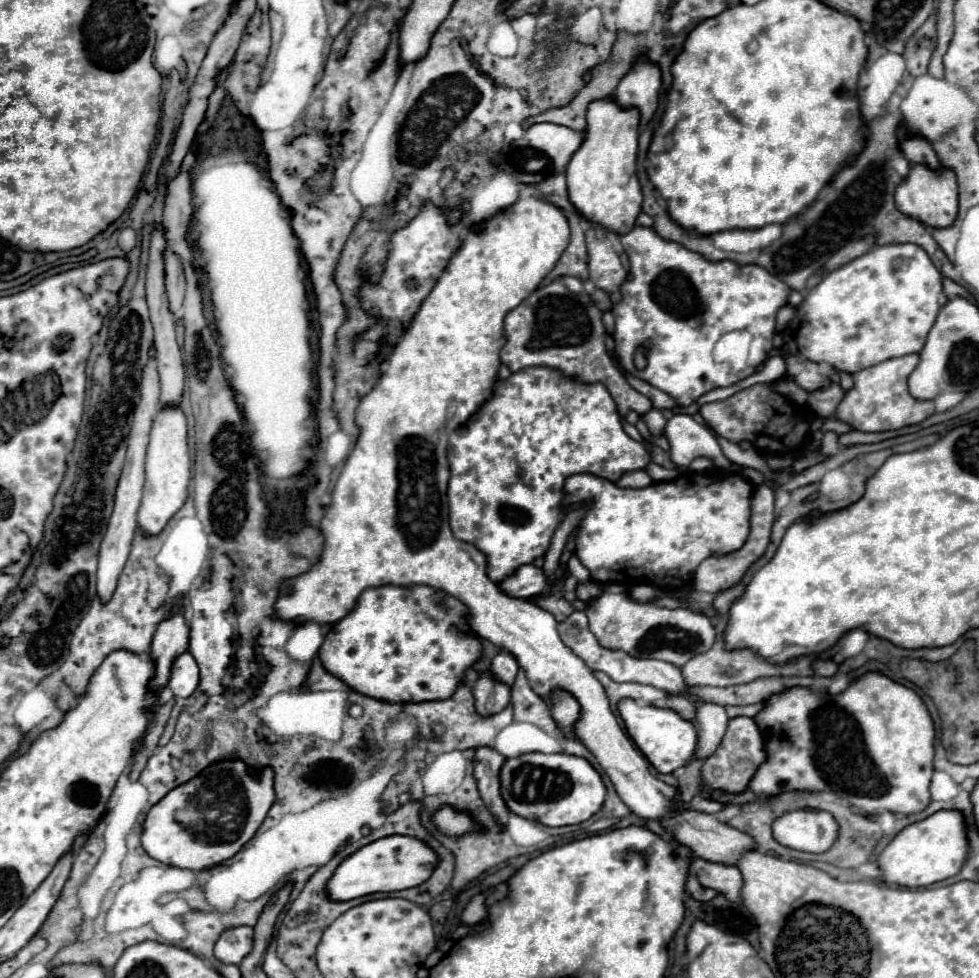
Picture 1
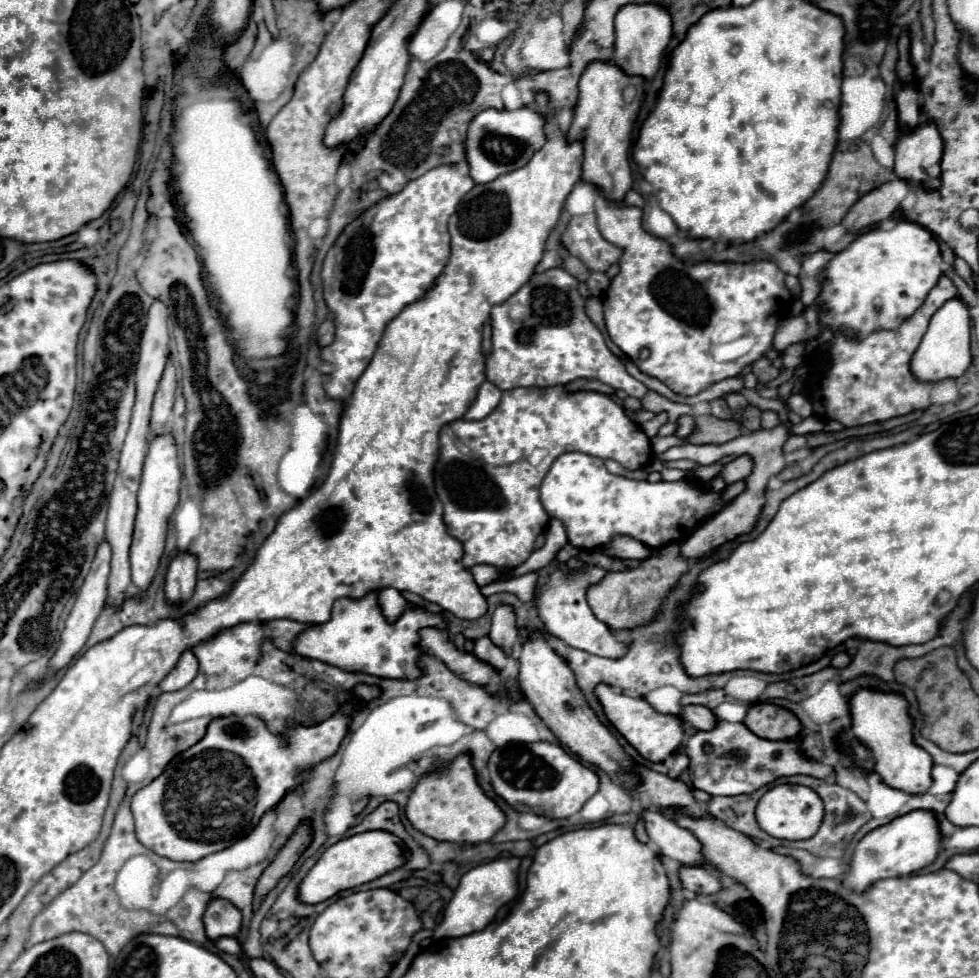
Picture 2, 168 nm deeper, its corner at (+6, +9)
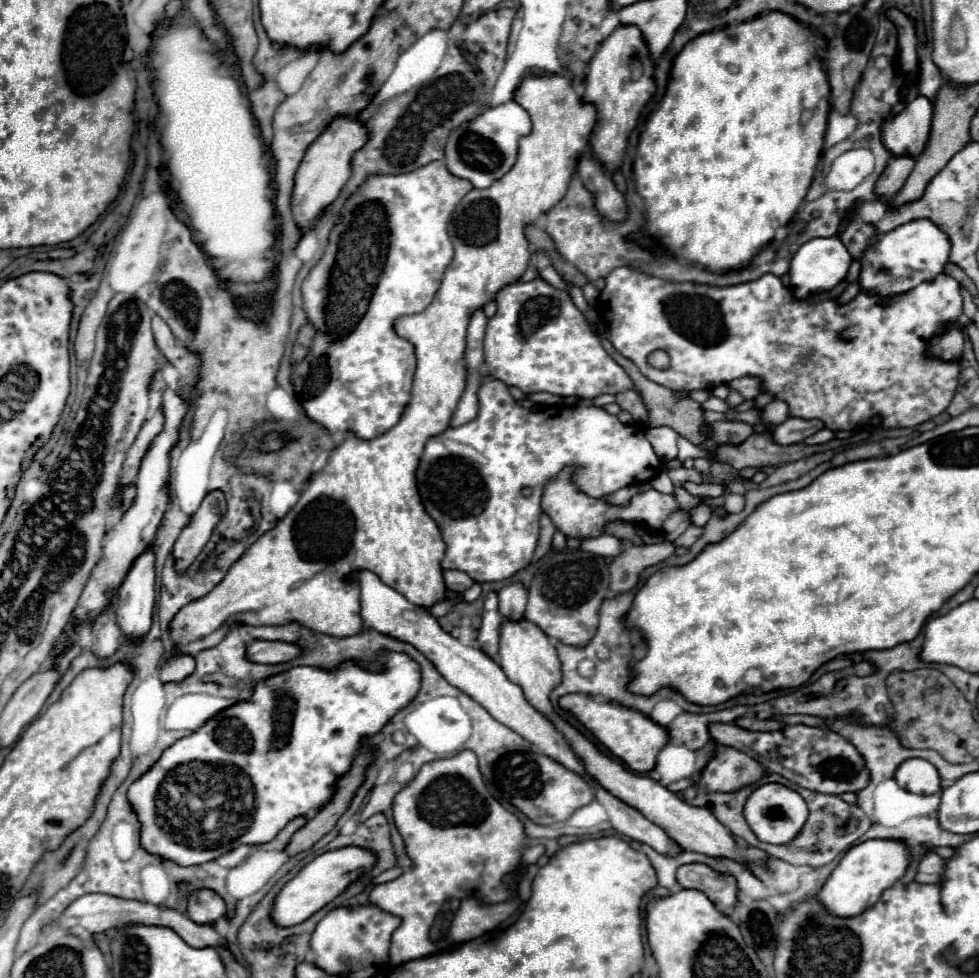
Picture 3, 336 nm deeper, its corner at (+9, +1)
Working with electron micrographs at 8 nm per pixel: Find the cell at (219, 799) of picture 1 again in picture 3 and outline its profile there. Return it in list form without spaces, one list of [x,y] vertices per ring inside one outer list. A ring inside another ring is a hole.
[[[381,652],[379,658],[385,664],[385,672],[377,672],[377,674],[367,672],[353,662],[345,662],[337,670],[331,670],[331,672],[321,670],[321,668],[311,668],[311,666],[295,666],[295,668],[291,668],[279,676],[265,678],[255,686],[255,694],[251,696],[251,700],[239,702],[239,704],[219,712],[203,728],[199,728],[197,732],[193,732],[193,734],[185,736],[183,740],[177,740],[173,746],[169,746],[151,770],[147,774],[143,774],[137,782],[131,784],[129,794],[127,794],[129,804],[135,810],[137,820],[141,822],[141,846],[143,846],[143,850],[149,854],[161,856],[165,860],[171,860],[179,866],[197,866],[197,864],[211,862],[211,860],[219,858],[221,854],[225,854],[225,852],[229,852],[241,844],[251,844],[251,846],[253,844],[265,844],[265,842],[273,840],[285,828],[285,824],[289,820],[293,820],[297,816],[307,816],[307,814],[311,814],[311,810],[319,810],[321,806],[325,806],[329,802],[329,798],[333,796],[335,780],[349,770],[351,758],[359,750],[361,738],[377,734],[397,710],[409,706],[409,702],[415,698],[415,694],[419,690],[421,674],[419,674],[417,662],[413,662],[407,654],[399,654],[399,652]]]

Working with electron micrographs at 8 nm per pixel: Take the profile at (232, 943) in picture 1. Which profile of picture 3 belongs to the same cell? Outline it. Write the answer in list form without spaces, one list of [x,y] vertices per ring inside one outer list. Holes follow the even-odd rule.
[[[197,890],[189,894],[187,916],[199,926],[211,926],[219,918],[227,918],[227,908],[223,898],[213,890]]]

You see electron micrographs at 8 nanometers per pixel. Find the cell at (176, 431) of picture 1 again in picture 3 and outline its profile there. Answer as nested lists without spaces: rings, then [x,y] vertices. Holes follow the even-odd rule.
[[[145,550],[129,568],[119,590],[117,622],[127,638],[139,638],[149,632],[155,604],[155,552]]]

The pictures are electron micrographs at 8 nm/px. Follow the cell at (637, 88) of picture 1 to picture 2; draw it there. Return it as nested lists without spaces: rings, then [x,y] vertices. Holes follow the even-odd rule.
[[[626,4],[616,14],[616,50],[614,62],[620,62],[628,74],[644,74],[652,78],[658,70],[660,56],[672,38],[672,16],[662,4]]]

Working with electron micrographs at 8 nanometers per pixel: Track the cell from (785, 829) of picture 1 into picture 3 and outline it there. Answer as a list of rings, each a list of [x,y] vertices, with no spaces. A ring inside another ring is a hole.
[[[763,784],[763,786],[759,786],[749,796],[743,814],[745,814],[747,824],[755,832],[755,836],[761,842],[769,842],[769,844],[791,842],[801,832],[801,826],[805,826],[805,818],[809,816],[805,800],[801,798],[801,794],[797,794],[795,790],[791,790],[787,786],[781,786],[781,784]]]

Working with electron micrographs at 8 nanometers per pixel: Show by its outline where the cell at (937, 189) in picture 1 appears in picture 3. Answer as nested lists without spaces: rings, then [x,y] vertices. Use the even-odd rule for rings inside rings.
[[[925,96],[911,100],[905,110],[883,124],[883,144],[885,148],[897,154],[913,154],[917,158],[929,142],[929,126],[933,120],[933,106]]]

